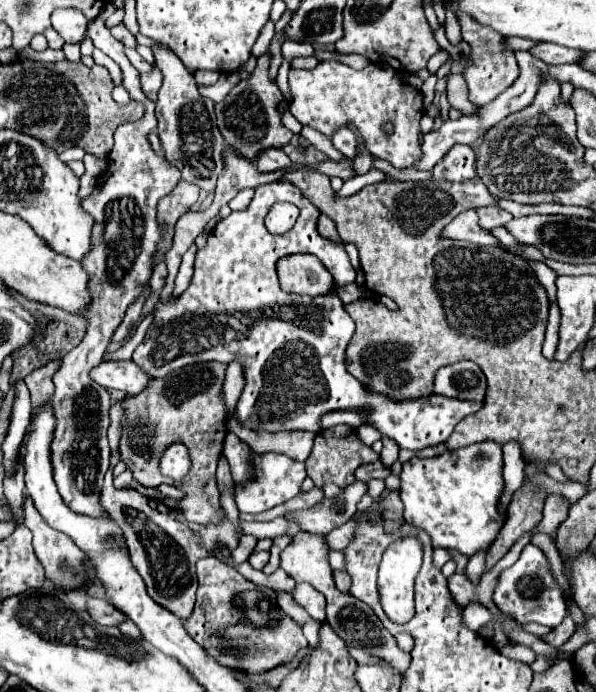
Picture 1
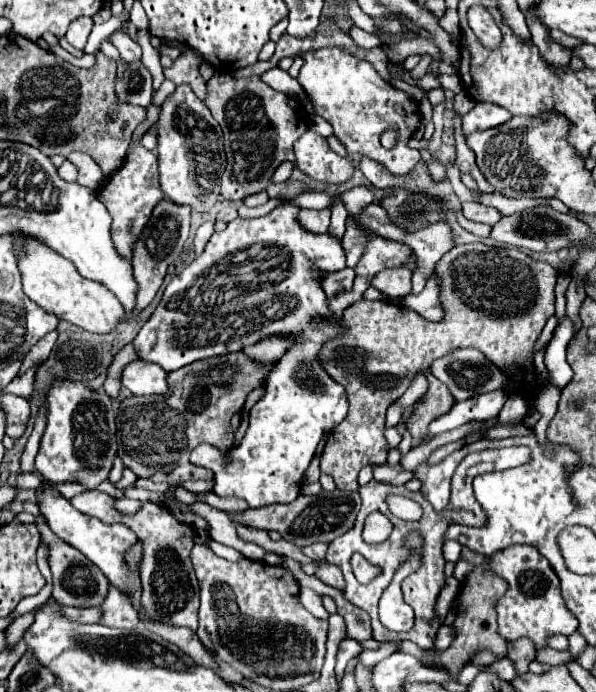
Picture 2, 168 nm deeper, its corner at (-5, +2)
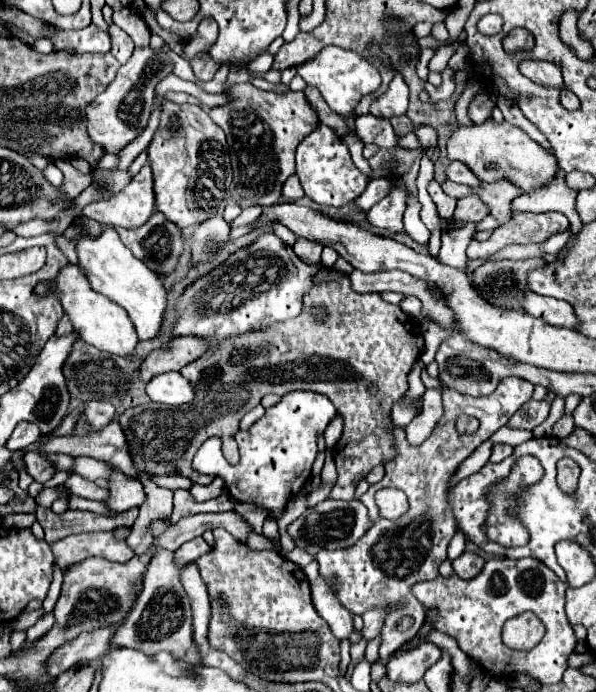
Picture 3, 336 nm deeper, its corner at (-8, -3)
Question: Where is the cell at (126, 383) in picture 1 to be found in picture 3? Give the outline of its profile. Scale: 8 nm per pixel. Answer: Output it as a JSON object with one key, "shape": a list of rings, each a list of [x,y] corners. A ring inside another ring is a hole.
{"shape":[[[163,373],[147,383],[147,395],[157,403],[183,405],[193,401],[195,389],[181,373]]]}

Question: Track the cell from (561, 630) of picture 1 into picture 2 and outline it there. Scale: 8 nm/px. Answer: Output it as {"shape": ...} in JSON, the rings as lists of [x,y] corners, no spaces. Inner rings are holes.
{"shape":[[[518,638],[514,642],[508,642],[508,656],[514,660],[518,674],[526,672],[526,666],[534,660],[534,644],[530,638]]]}

